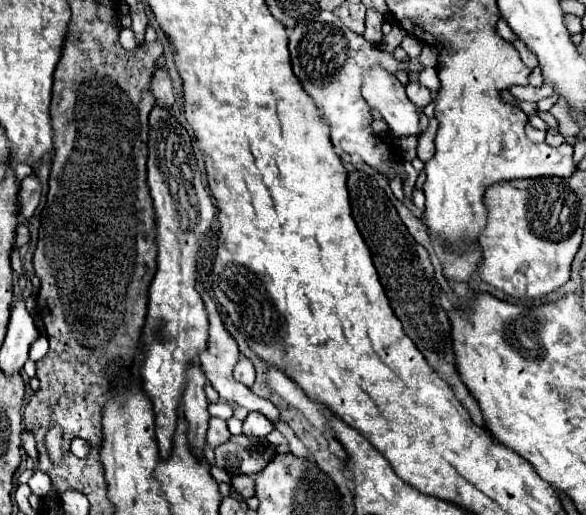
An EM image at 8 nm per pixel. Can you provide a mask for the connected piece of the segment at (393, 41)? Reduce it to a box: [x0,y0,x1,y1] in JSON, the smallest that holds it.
[378,22,406,52]

